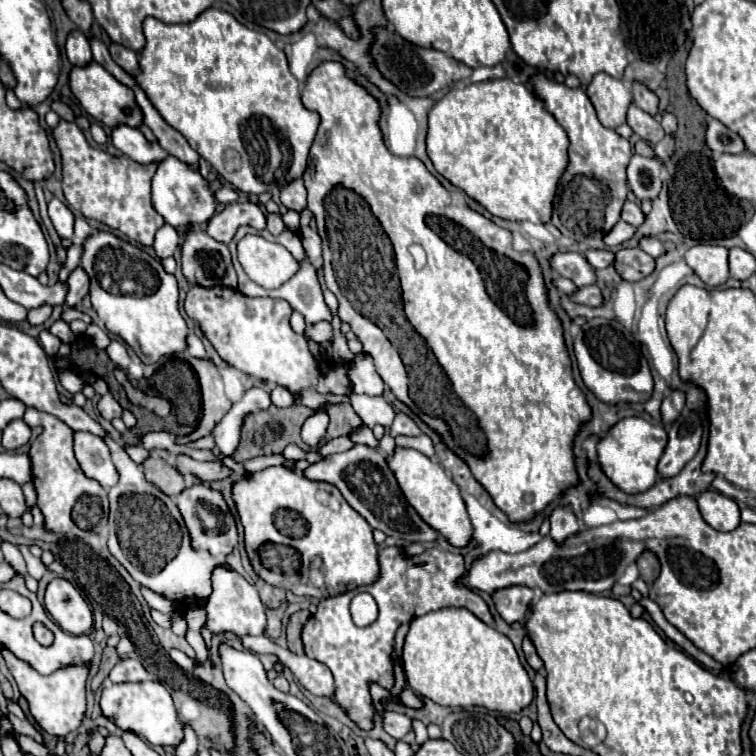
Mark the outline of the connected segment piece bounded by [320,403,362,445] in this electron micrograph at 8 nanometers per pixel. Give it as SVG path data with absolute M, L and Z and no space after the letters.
M338 403L338 405L332 405L330 407L330 425L328 425L328 431L326 431L326 437L320 441L320 445L336 439L336 437L342 437L342 435L348 435L352 429L356 429L358 425L362 425L362 419L354 413L352 405L350 403Z

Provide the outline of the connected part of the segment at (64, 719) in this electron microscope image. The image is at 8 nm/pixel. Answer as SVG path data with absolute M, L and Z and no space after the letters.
M2 649L2 655L6 659L6 665L10 673L14 675L18 689L22 697L26 697L30 705L30 713L36 719L36 723L50 735L68 735L76 731L86 715L86 675L88 675L88 665L80 667L64 667L52 675L40 675L36 673L28 663L16 659L10 651Z

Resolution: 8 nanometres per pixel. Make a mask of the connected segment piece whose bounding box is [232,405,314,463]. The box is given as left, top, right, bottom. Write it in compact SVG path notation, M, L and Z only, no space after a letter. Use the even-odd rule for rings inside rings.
M292 405L288 409L278 409L278 407L270 407L266 411L258 411L258 413L250 413L244 417L242 423L242 431L240 431L240 443L236 447L236 451L232 453L232 459L242 463L246 459L252 457L260 457L260 455L274 455L274 453L282 453L286 445L296 443L298 447L302 447L302 439L300 439L300 427L304 423L306 417L310 417L314 411L302 405Z

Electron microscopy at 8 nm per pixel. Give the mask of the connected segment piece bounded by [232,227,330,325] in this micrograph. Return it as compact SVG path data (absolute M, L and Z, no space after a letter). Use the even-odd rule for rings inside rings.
M240 227L240 229L238 229L238 233L236 233L236 235L234 235L234 239L232 239L232 261L234 261L236 273L238 273L238 291L240 291L240 293L244 293L244 295L248 295L248 297L278 297L278 299L284 299L284 301L288 301L288 303L290 303L290 307L292 307L294 311L298 311L298 313L302 313L302 315L304 315L306 325L314 325L314 323L324 321L324 319L326 319L326 321L330 321L330 311L328 311L328 307L326 307L326 303L324 303L322 289L320 289L320 283L318 283L318 277L316 277L316 269L314 269L308 261L306 261L306 263L302 263L300 271L298 271L292 279L288 279L282 287L278 287L278 289L264 289L264 287L260 287L260 285L256 285L254 281L250 281L250 277L242 271L242 265L238 263L238 257L236 257L236 243L238 243L244 235L248 235L248 233L254 233L254 235L260 235L260 237L264 237L264 239L276 241L276 243L280 243L280 245L284 245L284 247L298 247L296 251L302 251L300 237L298 237L296 233L292 233L292 231L284 231L282 235L274 237L274 235L270 235L266 229L258 231L258 229L252 229L252 227Z

